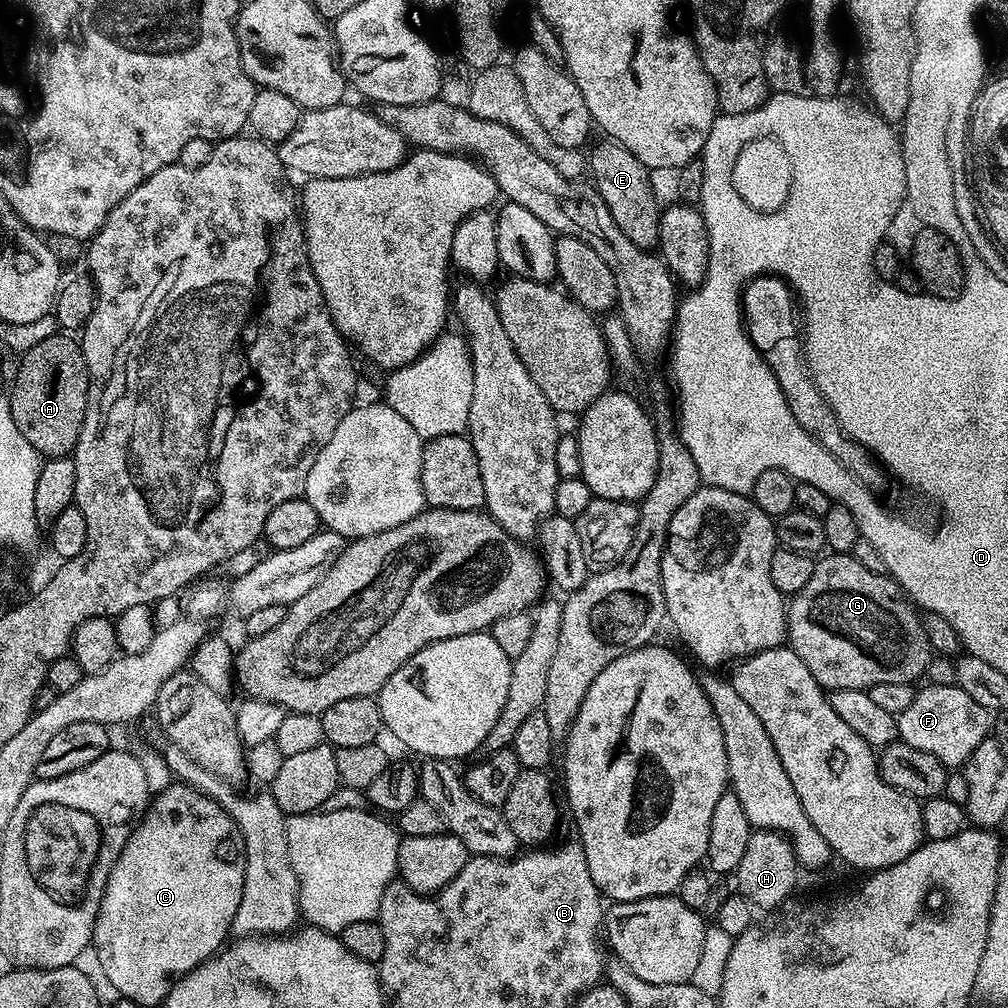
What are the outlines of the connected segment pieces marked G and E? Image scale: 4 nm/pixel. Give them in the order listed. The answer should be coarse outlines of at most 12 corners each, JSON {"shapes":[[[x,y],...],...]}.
{"shapes":[[[824,554],[786,640],[825,690],[915,685],[934,655],[887,574]],[[603,142],[590,177],[634,246],[660,242],[661,205],[650,169]]]}

